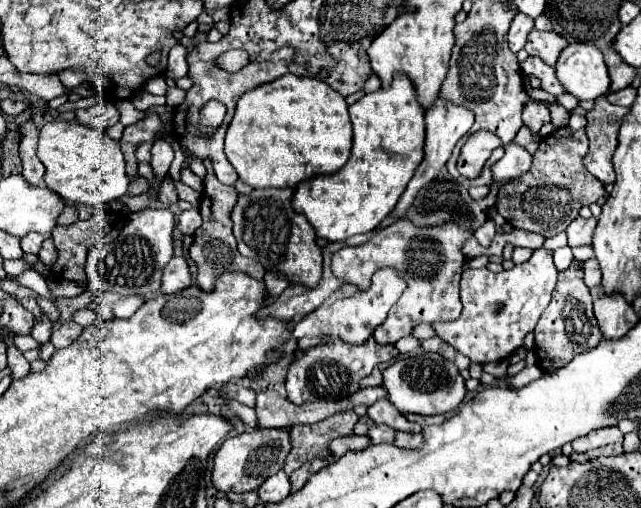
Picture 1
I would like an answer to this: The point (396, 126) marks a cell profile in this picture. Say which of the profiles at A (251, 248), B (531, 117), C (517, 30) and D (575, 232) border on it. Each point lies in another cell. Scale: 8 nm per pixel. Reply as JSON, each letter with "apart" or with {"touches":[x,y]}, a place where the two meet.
{"A":{"touches":[303,214]},"B":"apart","C":"apart","D":"apart"}

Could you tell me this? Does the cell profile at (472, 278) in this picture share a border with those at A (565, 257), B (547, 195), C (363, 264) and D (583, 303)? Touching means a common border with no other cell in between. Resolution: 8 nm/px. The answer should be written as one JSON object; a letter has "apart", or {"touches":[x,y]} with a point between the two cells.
{"A":{"touches":[552,257]},"B":{"touches":[556,234]},"C":{"touches":[460,301]},"D":{"touches":[548,302]}}

